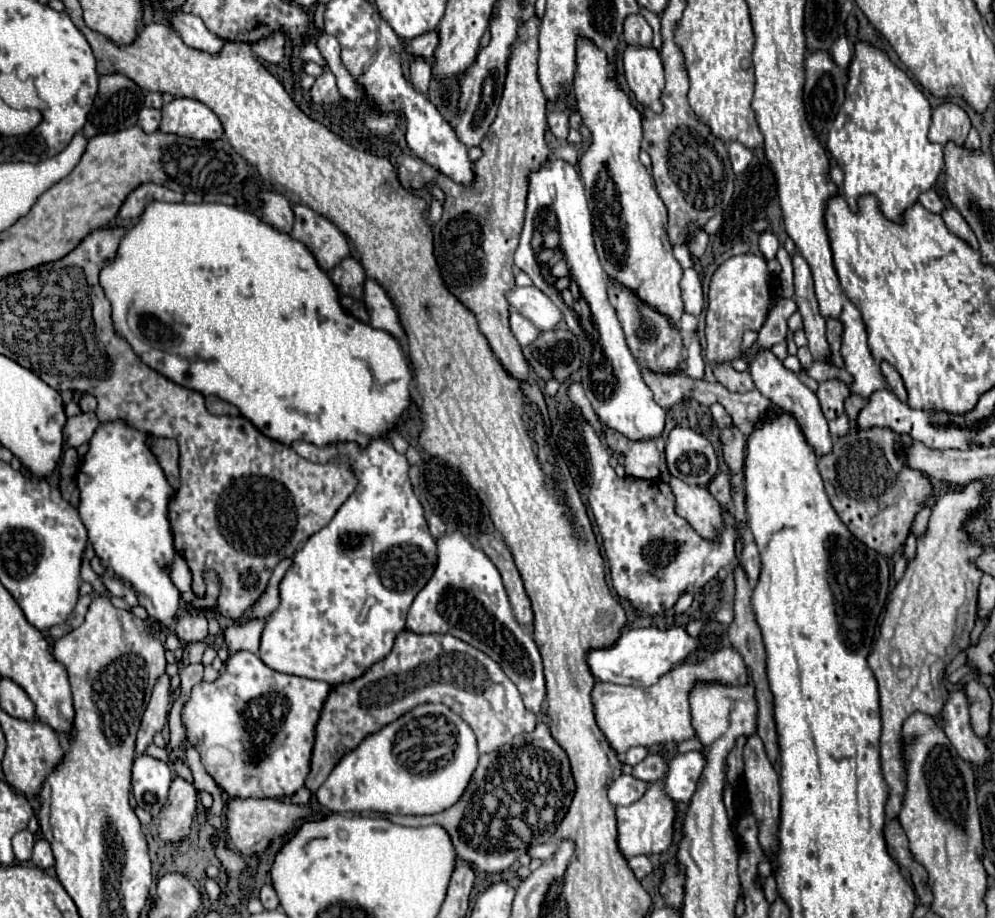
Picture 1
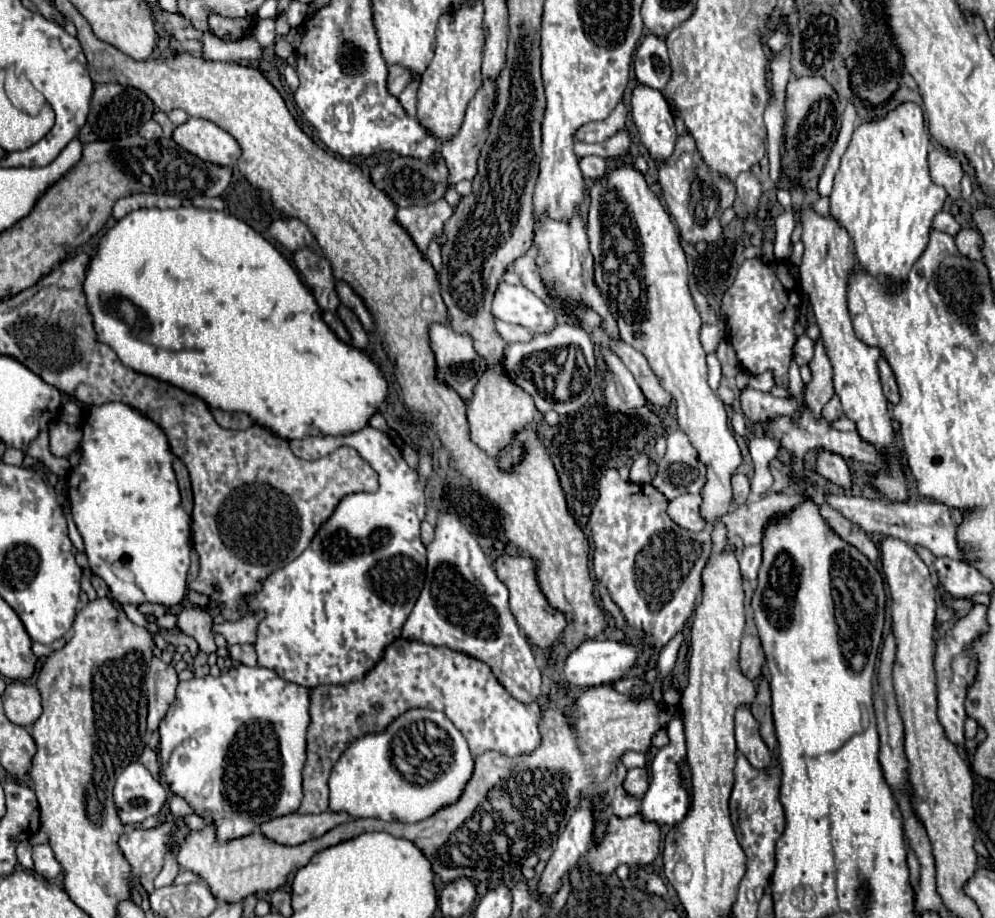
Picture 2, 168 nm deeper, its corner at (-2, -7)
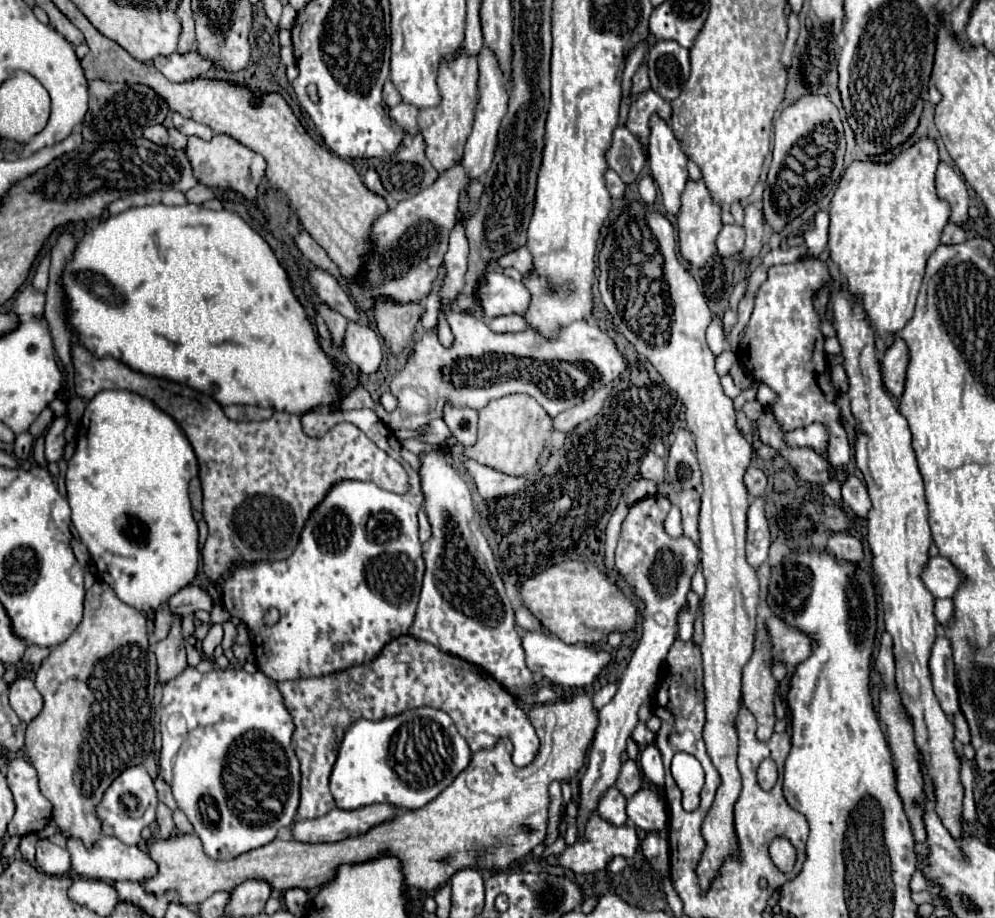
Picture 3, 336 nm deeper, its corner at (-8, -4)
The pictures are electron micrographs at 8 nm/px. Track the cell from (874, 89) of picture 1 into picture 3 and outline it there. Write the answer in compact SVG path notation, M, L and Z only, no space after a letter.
M931 137L917 139L891 161L853 161L841 177L829 205L831 259L845 277L849 291L861 295L861 305L875 329L879 351L885 351L891 345L895 333L913 317L915 299L925 275L925 263L939 245L941 231L951 217L951 205L945 199L939 199L935 189L937 163L937 143Z

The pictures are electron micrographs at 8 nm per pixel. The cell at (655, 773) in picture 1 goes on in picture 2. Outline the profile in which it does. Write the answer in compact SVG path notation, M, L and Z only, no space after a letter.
M645 768L627 770L627 776L623 780L623 788L629 796L641 798L641 794L645 794L645 786L649 786L649 776L647 776Z

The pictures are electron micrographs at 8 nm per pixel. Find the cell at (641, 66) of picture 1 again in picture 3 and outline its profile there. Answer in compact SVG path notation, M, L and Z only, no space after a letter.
M651 115L649 125L651 125L651 133L649 133L649 173L651 173L653 181L657 183L661 195L663 195L663 203L665 203L667 213L677 215L679 213L679 195L685 189L685 183L689 179L687 157L683 155L683 149L679 147L679 139L675 139L671 125L663 117Z

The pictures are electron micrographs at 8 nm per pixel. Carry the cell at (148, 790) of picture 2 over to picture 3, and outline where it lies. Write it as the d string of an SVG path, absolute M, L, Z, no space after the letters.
M145 765L129 767L111 783L111 787L103 795L103 801L97 807L97 813L103 821L103 835L115 835L127 845L141 843L141 829L155 821L157 803L159 803L159 797Z

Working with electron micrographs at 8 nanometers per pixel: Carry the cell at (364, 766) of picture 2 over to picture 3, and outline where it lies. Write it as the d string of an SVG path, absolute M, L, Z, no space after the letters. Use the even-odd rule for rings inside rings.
M417 707L395 717L385 717L381 721L359 719L347 729L343 737L339 757L331 773L331 793L339 809L359 809L373 803L389 803L399 809L415 811L427 805L431 799L435 799L445 787L449 787L453 779L469 763L471 763L471 749L467 747L467 741L459 735L453 719L445 711L433 707ZM427 723L429 727L437 725L443 731L445 739L443 747L439 745L439 739L433 735L433 741L437 741L437 753L429 749L429 737L425 735L423 729ZM405 741L411 741L411 747L415 747L421 759L419 765L407 763L409 759L401 761L397 757L395 749L409 747L409 743Z

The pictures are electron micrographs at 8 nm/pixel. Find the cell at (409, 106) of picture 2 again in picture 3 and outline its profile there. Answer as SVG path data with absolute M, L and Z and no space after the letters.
M399 103L391 109L391 117L397 121L397 125L401 125L409 135L417 133L417 115L419 111L415 111L415 107L411 107L411 103Z

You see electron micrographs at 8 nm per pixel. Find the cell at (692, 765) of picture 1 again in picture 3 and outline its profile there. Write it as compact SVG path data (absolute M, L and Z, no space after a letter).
M657 787L641 789L627 801L627 817L641 831L665 831L669 827L669 807Z

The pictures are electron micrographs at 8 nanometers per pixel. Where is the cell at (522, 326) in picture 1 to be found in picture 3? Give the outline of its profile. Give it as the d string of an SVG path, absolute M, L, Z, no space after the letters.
M521 315L493 317L487 325L495 333L519 333L519 331L525 331L527 329L527 321Z

